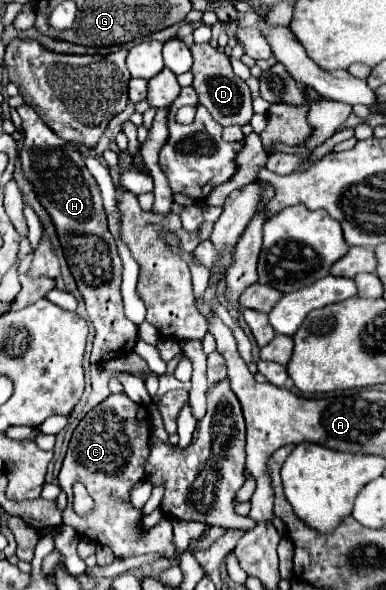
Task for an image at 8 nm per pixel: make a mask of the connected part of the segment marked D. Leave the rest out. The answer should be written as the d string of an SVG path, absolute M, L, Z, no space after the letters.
M208 43L206 45L192 45L190 51L194 57L194 65L192 65L194 83L192 83L192 87L196 89L200 103L214 115L214 119L220 125L246 125L246 123L250 123L250 117L254 115L250 91L248 91L246 83L234 75L228 55L214 49Z

